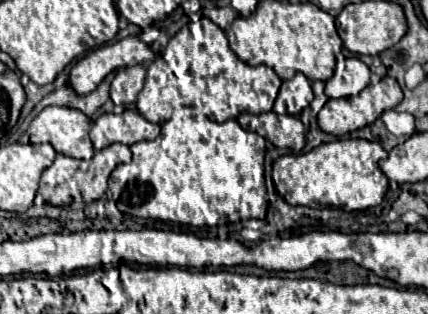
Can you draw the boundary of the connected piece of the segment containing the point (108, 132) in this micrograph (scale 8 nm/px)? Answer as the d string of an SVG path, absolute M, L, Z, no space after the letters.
M124 110L122 114L102 114L90 130L90 140L96 150L102 150L114 142L134 144L142 140L154 140L160 134L160 126L148 122L136 110Z

